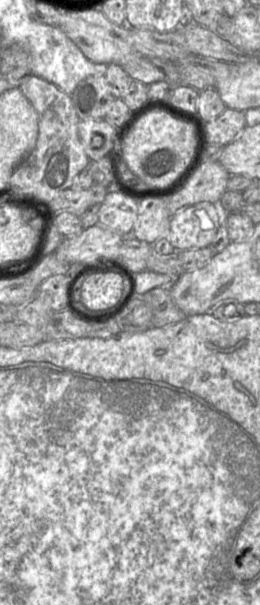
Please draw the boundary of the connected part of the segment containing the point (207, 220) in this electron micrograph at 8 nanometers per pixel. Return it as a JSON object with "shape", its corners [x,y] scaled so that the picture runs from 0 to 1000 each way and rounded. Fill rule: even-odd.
{"shape":[[[846,331],[715,340],[658,357],[646,395],[677,415],[800,408],[881,354]]]}

